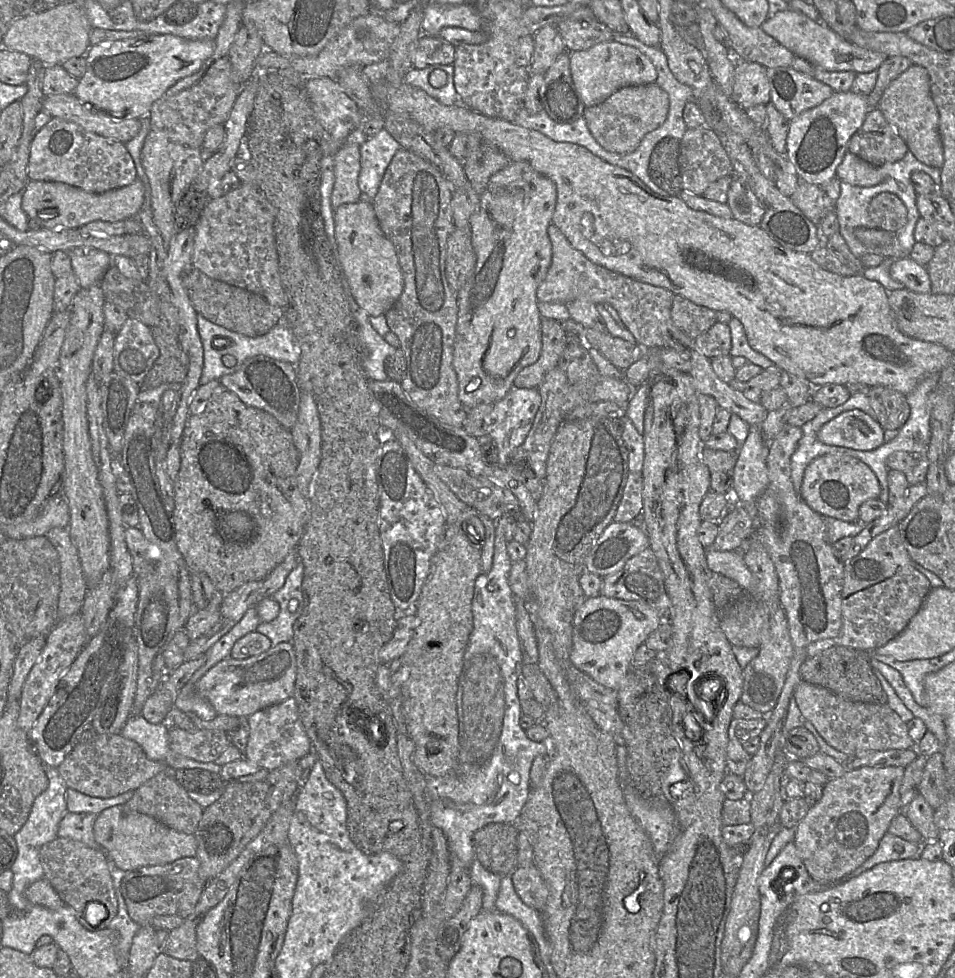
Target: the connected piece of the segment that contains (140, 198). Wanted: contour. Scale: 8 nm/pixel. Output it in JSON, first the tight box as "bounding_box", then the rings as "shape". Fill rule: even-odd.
{"bounding_box":[21,178,144,229],"shape":[[[137,178],[132,184],[104,193],[89,193],[61,182],[29,180],[21,200],[28,218],[37,220],[46,229],[79,229],[93,221],[119,222],[137,218],[144,203],[144,187]]]}

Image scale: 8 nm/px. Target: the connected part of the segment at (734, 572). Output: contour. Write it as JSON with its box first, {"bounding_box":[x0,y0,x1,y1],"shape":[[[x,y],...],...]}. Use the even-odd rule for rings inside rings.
{"bounding_box":[706,550,754,593],"shape":[[[707,550],[706,561],[713,574],[721,574],[737,582],[746,593],[753,590],[754,577],[740,551]]]}

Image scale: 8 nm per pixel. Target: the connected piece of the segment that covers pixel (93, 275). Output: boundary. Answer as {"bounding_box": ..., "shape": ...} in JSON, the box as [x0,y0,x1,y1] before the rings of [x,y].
{"bounding_box":[68,247,112,288],"shape":[[[78,247],[68,251],[72,271],[81,288],[100,284],[105,272],[112,265],[112,256],[92,247]]]}

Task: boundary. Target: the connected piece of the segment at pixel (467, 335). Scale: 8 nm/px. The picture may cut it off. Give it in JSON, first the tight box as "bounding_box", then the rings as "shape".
{"bounding_box":[452,161,557,410],"shape":[[[511,161],[507,167],[491,176],[486,190],[480,195],[477,211],[470,218],[472,245],[476,255],[475,268],[464,286],[457,293],[457,321],[453,345],[452,365],[457,376],[458,399],[466,410],[481,403],[494,404],[503,399],[514,387],[513,382],[518,373],[525,367],[535,363],[541,353],[541,316],[537,308],[536,291],[545,279],[552,260],[552,245],[548,236],[556,205],[557,192],[555,183],[548,177],[535,171],[526,161]]]}

